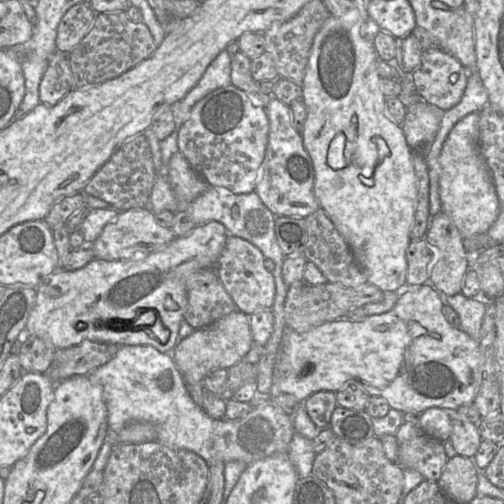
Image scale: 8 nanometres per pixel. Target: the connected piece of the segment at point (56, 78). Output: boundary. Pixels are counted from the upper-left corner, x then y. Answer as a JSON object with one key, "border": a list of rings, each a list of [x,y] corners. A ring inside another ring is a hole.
{"border":[[[56,50],[50,56],[48,68],[39,86],[40,103],[47,106],[56,105],[73,90],[68,53]]]}

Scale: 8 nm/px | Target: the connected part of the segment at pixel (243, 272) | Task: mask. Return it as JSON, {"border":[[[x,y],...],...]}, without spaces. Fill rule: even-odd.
{"border":[[[228,235],[216,266],[216,273],[237,310],[247,316],[257,311],[271,310],[274,304],[275,279],[273,274],[265,269],[264,259],[256,246],[242,238]]]}

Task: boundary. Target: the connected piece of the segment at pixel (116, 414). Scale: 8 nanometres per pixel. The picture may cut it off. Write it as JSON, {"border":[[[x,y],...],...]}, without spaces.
{"border":[[[149,345],[120,346],[115,356],[106,364],[96,368],[88,377],[100,385],[107,407],[108,439],[115,440],[117,434],[132,421],[146,421],[155,425],[157,442],[171,449],[184,449],[196,453],[209,465],[218,461],[225,464],[241,461],[249,465],[257,460],[277,453],[288,453],[295,433],[292,419],[271,399],[264,401],[244,417],[236,420],[214,420],[198,406],[187,390],[187,385],[178,370],[171,353],[161,353]]]}

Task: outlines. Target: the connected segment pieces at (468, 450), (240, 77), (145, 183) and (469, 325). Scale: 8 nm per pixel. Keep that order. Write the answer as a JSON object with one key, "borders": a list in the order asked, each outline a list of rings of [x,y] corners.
{"borders":[[[[457,411],[449,412],[452,420],[452,432],[449,440],[457,455],[473,457],[482,442],[478,425],[462,419]]],[[[240,51],[231,56],[231,84],[244,91],[255,105],[265,108],[273,95],[262,92],[259,83],[253,79],[252,60]]],[[[140,135],[118,149],[87,182],[81,193],[97,197],[117,211],[144,208],[148,205],[157,177],[149,143],[144,135]]],[[[461,293],[449,296],[446,299],[446,305],[451,306],[459,316],[459,329],[477,341],[480,340],[481,325],[487,302],[489,301],[483,298],[467,298]]]]}

